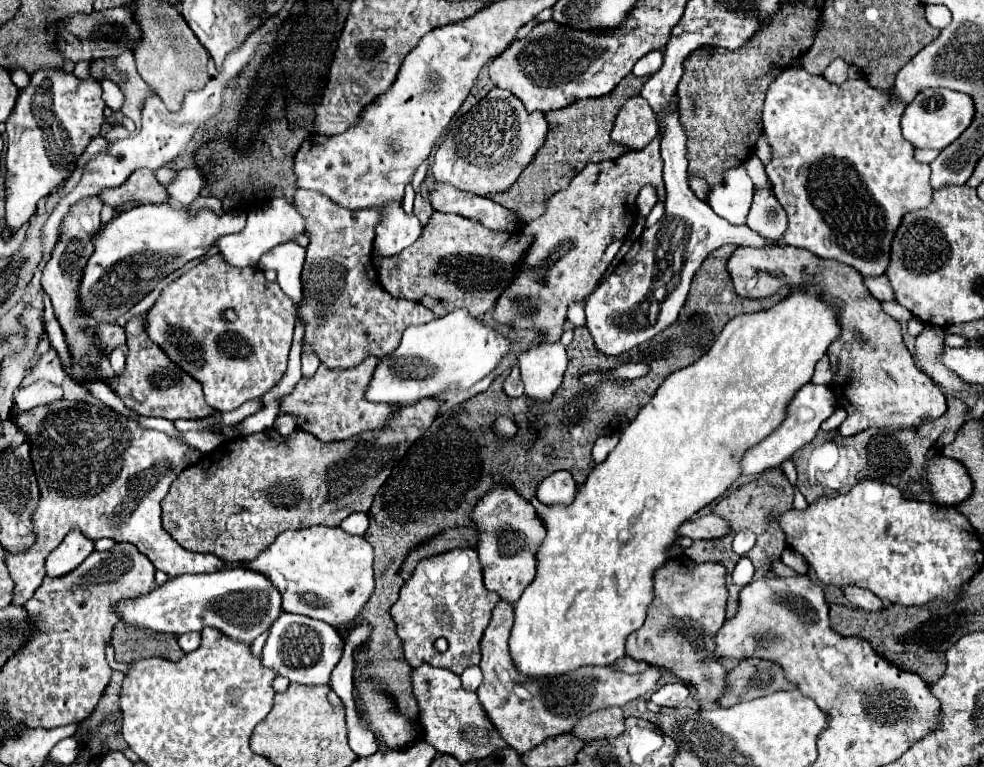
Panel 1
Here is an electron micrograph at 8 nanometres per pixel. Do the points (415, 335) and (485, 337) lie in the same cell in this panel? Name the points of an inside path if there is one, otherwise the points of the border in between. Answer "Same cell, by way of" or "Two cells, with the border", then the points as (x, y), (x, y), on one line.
Same cell, by way of (450, 343)

